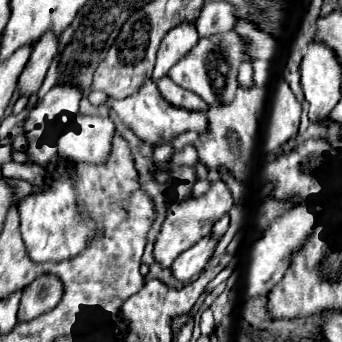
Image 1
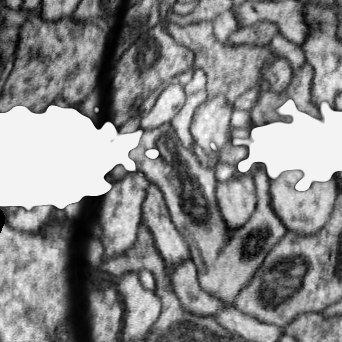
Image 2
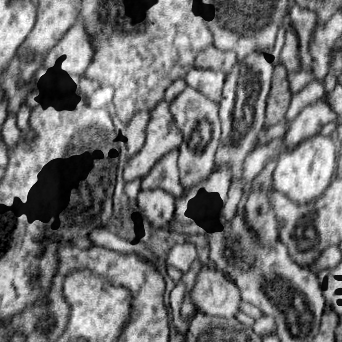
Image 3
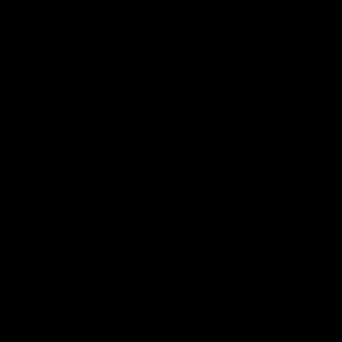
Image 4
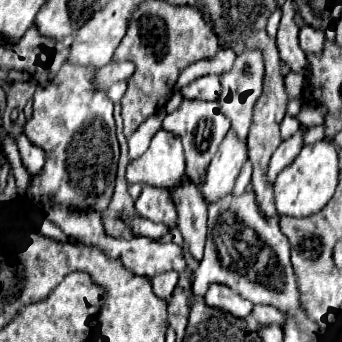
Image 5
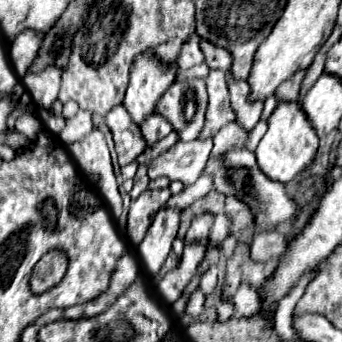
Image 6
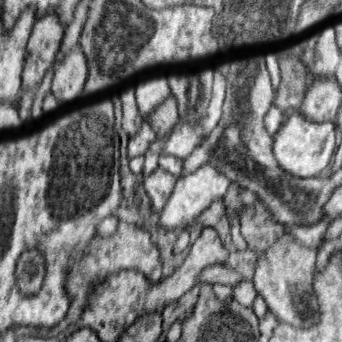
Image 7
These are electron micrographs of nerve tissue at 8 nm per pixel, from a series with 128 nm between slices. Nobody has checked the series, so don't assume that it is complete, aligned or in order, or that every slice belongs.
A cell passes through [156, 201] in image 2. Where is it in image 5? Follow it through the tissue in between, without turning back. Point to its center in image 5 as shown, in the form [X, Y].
[164, 165]

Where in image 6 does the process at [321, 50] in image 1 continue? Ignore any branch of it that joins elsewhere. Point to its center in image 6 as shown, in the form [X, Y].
[328, 101]

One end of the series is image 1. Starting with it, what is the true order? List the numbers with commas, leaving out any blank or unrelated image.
1, 6, 7, 3, 5, 2

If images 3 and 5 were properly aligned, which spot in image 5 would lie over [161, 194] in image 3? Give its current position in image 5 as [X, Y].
[165, 193]

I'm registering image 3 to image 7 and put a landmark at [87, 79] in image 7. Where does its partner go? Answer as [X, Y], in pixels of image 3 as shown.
[81, 60]

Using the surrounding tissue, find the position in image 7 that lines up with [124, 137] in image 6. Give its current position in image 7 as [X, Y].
[130, 98]

